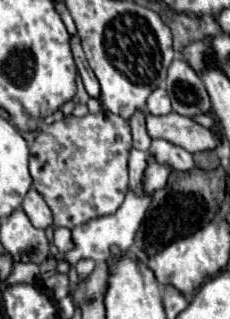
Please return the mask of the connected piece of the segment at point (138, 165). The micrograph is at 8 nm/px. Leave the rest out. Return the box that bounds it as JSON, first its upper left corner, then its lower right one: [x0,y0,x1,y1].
[128,150,146,188]

